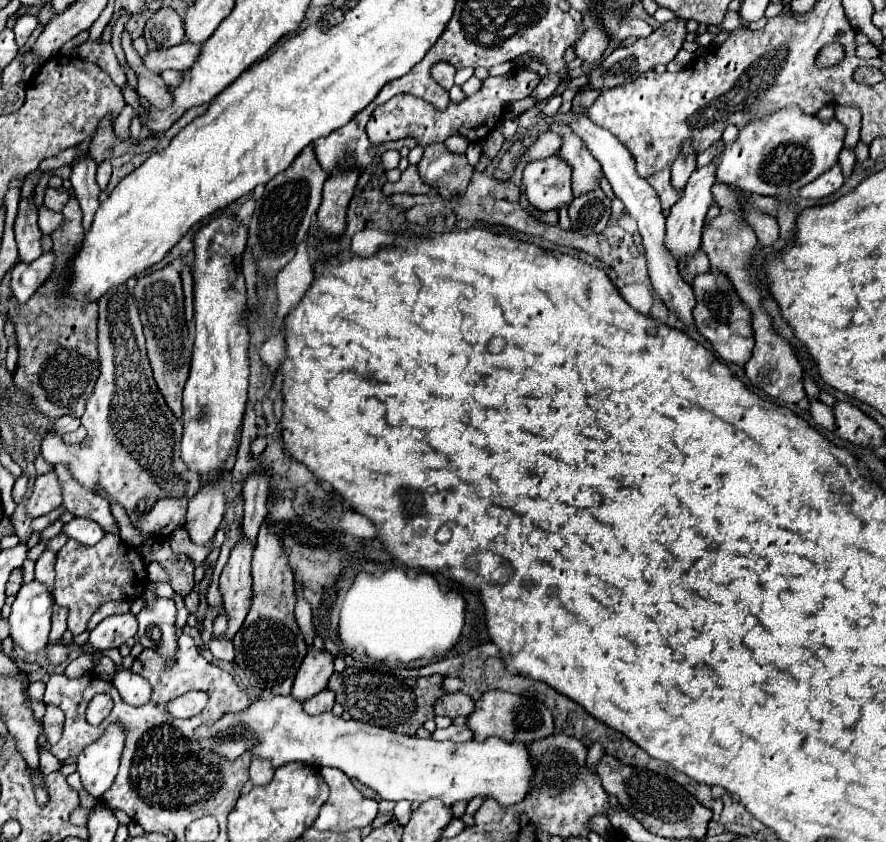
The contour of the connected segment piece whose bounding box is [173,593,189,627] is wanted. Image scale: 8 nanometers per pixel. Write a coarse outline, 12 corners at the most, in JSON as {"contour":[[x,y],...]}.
{"contour":[[179,593],[173,595],[177,605],[177,625],[185,627],[189,611]]}

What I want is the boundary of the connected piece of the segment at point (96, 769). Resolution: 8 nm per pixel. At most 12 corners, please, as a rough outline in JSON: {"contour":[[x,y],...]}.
{"contour":[[109,725],[77,755],[77,773],[99,799],[117,775],[127,729]]}

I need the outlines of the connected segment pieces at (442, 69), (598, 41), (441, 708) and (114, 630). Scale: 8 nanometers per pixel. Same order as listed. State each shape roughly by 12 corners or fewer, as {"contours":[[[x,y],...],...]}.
{"contours":[[[447,63],[433,67],[433,79],[449,91],[455,69]],[[583,15],[581,39],[575,53],[595,65],[607,49],[609,37],[591,15]],[[461,691],[435,705],[437,715],[467,717],[475,701]],[[133,613],[103,619],[89,635],[93,649],[115,649],[137,635]]]}

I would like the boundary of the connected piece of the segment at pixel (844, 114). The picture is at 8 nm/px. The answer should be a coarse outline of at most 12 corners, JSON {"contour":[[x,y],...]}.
{"contour":[[837,107],[835,119],[845,125],[845,149],[859,143],[861,115]]}

